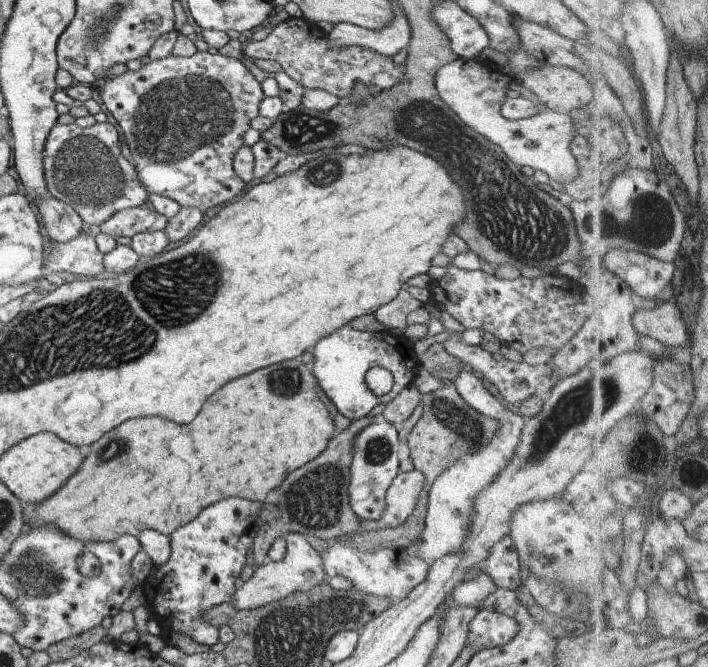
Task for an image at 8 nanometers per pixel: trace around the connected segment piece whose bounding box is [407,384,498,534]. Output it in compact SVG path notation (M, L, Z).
M448 384L434 392L421 395L423 405L422 418L412 428L408 434L408 447L410 448L409 459L413 463L415 470L420 470L426 478L425 490L420 494L418 506L412 515L408 518L410 526L418 526L418 532L422 534L425 528L425 519L427 516L428 489L434 483L434 480L456 460L468 452L476 452L484 444L488 444L496 430L498 422L494 418L486 418L480 412L471 408L456 391L454 384Z

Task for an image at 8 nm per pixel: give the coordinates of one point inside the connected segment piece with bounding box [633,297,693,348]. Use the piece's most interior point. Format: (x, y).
(666, 322)

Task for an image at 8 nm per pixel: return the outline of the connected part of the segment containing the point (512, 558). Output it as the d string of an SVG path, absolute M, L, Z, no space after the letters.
M504 536L490 548L490 554L482 564L482 570L492 578L497 588L516 591L522 587L519 556L512 538Z

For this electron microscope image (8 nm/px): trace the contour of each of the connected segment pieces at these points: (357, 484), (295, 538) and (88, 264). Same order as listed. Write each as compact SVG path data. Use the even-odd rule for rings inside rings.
M381 418L358 432L352 446L348 492L350 507L359 519L376 521L384 514L388 488L399 474L399 466L402 462L398 450L400 450L398 431L394 425Z
M288 533L285 537L287 552L279 561L267 561L265 565L253 568L245 575L246 582L242 588L236 590L233 597L234 610L253 610L264 607L270 602L277 602L300 592L307 593L321 583L328 581L324 570L322 570L322 558L312 546L299 533Z
M81 231L70 242L55 243L44 256L42 275L69 272L86 278L100 278L104 273L104 254L97 248L95 236Z

